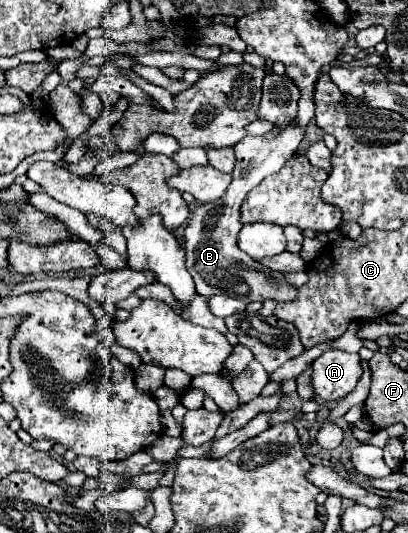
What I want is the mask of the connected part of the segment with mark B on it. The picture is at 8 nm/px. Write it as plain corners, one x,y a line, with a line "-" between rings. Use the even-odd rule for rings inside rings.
291,120
281,132
267,140
263,136
245,136
241,142
235,144
235,168
231,172
233,180
227,186
223,198
217,202
199,204
185,226
185,254
187,254
187,270
191,272
197,292
205,296
213,294
227,294
233,298
239,298
243,302
265,302
267,298
273,298
277,304
295,300
297,288
289,286
281,272
267,270
265,266
259,266
253,258
243,254
237,246
237,234
239,226
239,214
241,214
241,202
247,196
249,190
253,190
257,184
261,184
263,178
269,174
275,174
283,168
283,164
297,152
299,144
303,140
303,128
297,128
297,120

